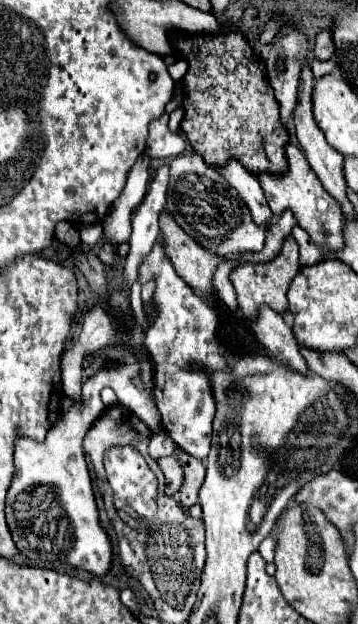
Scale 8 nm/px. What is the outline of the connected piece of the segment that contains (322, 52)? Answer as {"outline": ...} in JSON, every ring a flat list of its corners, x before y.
{"outline":[[321,30,319,34,317,34,317,40,315,40,315,56,319,58,319,60,329,60,333,54,335,54,335,44,333,44,333,38,331,38,331,34,329,32,325,32,325,30]]}

